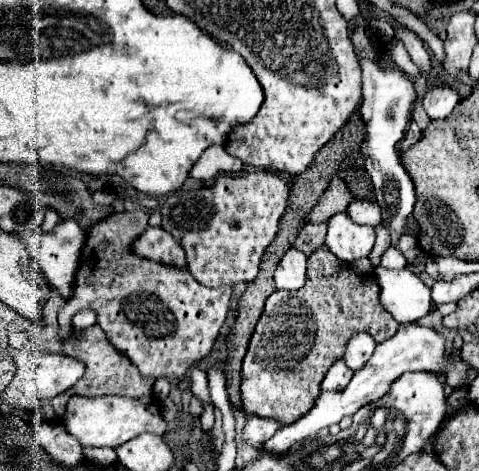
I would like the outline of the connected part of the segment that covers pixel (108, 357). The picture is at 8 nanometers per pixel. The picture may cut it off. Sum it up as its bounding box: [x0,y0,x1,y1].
[39,288,157,420]

